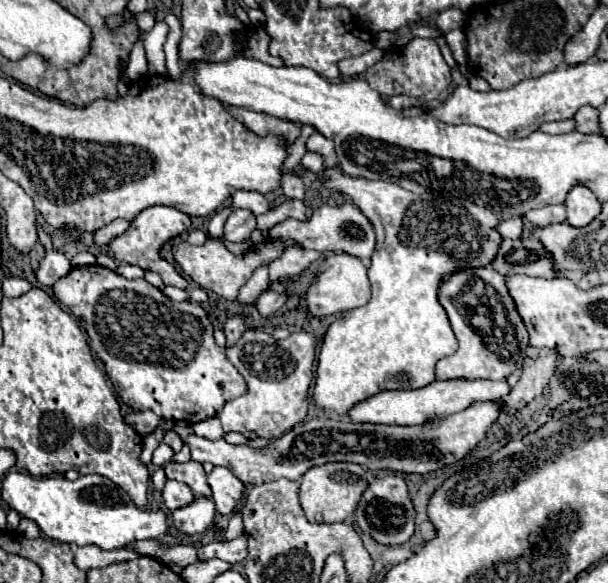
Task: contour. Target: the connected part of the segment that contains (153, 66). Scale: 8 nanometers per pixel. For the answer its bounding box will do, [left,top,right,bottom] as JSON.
[144,20,170,76]

